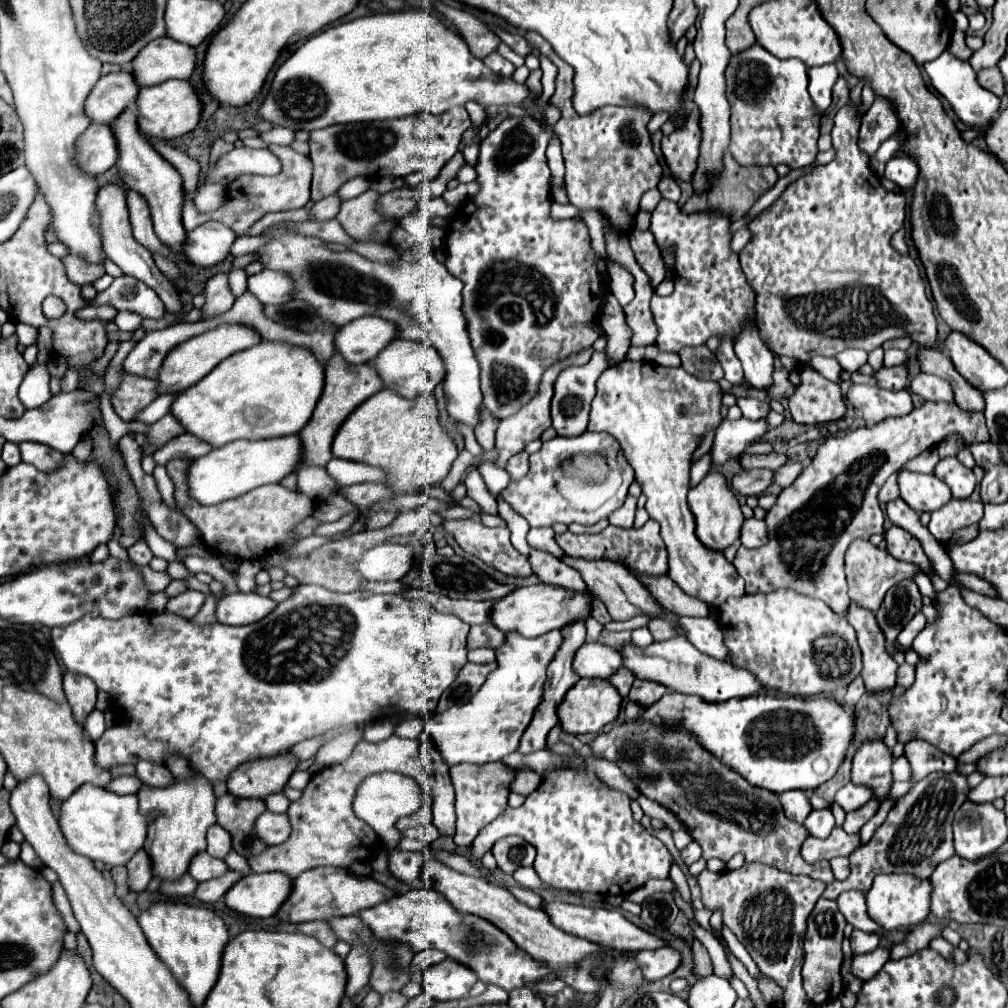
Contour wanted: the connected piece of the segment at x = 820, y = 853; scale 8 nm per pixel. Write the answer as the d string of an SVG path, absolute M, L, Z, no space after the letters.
M834 828L832 834L824 840L820 838L806 838L800 854L806 862L818 862L818 860L832 860L836 856L850 856L852 850L860 846L858 834L846 834L842 828Z

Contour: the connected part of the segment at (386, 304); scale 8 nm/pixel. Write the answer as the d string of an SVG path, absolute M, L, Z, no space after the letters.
M276 230L270 234L270 240L258 248L256 260L266 270L284 272L294 282L294 298L300 298L302 302L308 302L320 318L328 318L334 326L346 326L348 322L362 318L362 316L380 316L398 326L398 338L406 340L424 340L430 342L442 356L446 364L446 380L444 380L444 394L448 400L448 412L460 420L466 426L478 424L478 406L482 404L482 392L480 392L480 366L476 362L470 338L468 338L468 322L464 322L462 312L462 288L464 284L452 276L444 264L440 264L434 256L434 250L428 242L418 244L414 248L408 248L400 252L398 262L372 262L352 250L336 252L326 246L316 236L304 236L290 230Z

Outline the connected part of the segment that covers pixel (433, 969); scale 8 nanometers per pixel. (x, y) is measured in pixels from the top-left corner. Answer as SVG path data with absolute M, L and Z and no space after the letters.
M446 958L438 964L432 964L422 976L424 992L440 1002L466 998L470 988L478 982L476 974L466 966Z

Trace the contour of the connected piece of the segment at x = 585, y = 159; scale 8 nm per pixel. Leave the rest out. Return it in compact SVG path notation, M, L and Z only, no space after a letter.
M528 32L526 40L534 44L540 54L548 56L558 66L556 92L552 104L562 110L562 118L556 122L556 134L562 144L562 156L566 162L566 192L572 206L578 210L598 210L628 236L634 230L634 222L640 210L640 198L646 190L656 188L662 178L662 166L652 150L652 140L646 124L652 118L650 110L644 106L604 106L586 116L578 116L572 106L572 78L574 70L568 66L540 34Z

